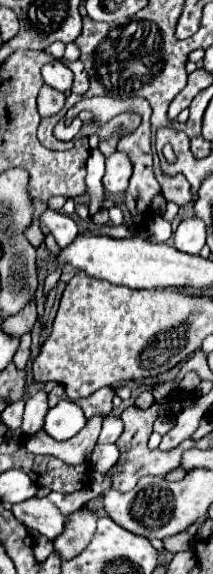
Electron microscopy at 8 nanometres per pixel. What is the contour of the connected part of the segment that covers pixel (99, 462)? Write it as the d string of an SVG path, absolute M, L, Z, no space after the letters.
M96 445L92 453L90 465L94 471L106 473L118 461L118 447L116 445Z

